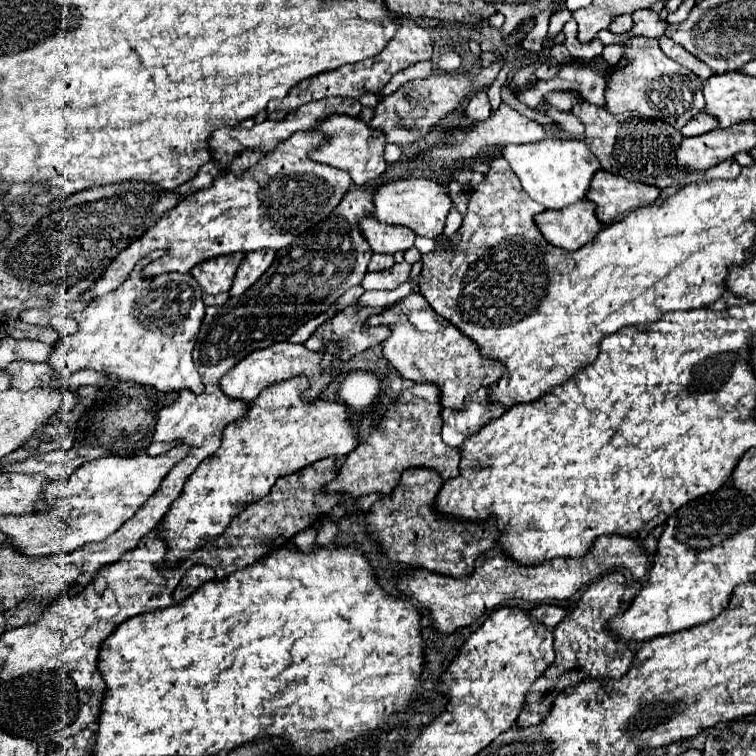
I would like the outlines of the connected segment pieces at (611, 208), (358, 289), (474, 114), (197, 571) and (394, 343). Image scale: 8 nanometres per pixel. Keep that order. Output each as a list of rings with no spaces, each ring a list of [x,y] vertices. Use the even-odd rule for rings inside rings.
[[[599,169],[589,185],[587,199],[597,205],[595,213],[601,223],[615,223],[625,213],[657,201],[659,189],[655,185],[629,181],[621,175],[611,175]]]
[[[355,285],[355,287],[351,287],[347,293],[343,293],[335,303],[338,311],[343,311],[345,307],[349,307],[349,305],[357,303],[357,299],[363,295],[363,291],[365,291],[365,289],[363,289],[361,285]]]
[[[483,93],[475,95],[475,97],[469,101],[469,105],[465,107],[465,117],[467,117],[471,123],[485,121],[489,115],[491,115],[489,99],[487,99],[487,95],[483,95]]]
[[[193,565],[193,567],[185,573],[185,577],[181,579],[181,583],[177,585],[177,589],[175,589],[175,593],[173,593],[175,603],[181,603],[181,601],[187,599],[197,587],[201,587],[203,583],[213,581],[213,579],[215,579],[215,571],[213,571],[211,567],[207,567],[207,565]]]
[[[409,293],[405,299],[387,307],[383,313],[367,319],[367,325],[385,325],[391,335],[381,343],[381,355],[395,367],[395,371],[415,383],[435,383],[443,407],[461,409],[463,399],[479,387],[489,387],[503,373],[499,361],[481,357],[477,345],[465,337],[457,327],[449,325],[441,315],[433,313],[431,305],[421,293]]]

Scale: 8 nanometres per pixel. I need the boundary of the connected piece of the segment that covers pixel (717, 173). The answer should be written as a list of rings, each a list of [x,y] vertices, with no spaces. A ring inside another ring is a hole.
[[[727,159],[727,161],[721,161],[719,165],[711,167],[705,171],[705,179],[735,179],[741,171],[741,165],[735,161],[735,159]]]

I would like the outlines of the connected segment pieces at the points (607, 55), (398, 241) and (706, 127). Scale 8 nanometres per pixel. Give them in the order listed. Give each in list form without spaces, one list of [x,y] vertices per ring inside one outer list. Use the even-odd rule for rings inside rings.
[[[609,45],[609,47],[605,47],[605,51],[603,51],[603,61],[611,67],[611,65],[615,65],[617,61],[619,61],[619,57],[623,55],[623,49],[625,49],[625,45]]]
[[[363,217],[359,221],[361,233],[365,233],[365,241],[369,241],[369,247],[373,253],[397,253],[397,251],[407,251],[413,247],[415,233],[407,227],[399,225],[385,225],[375,221],[373,217]]]
[[[701,111],[701,113],[697,113],[679,133],[683,135],[683,137],[697,137],[697,135],[705,135],[705,133],[709,133],[711,129],[717,129],[717,119],[715,117],[711,117],[711,115],[707,115],[705,111]]]

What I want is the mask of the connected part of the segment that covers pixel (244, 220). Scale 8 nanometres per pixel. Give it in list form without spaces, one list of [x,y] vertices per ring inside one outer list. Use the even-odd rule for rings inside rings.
[[[297,131],[243,175],[227,171],[217,175],[211,187],[183,197],[183,201],[165,213],[153,229],[147,229],[137,241],[133,241],[133,245],[129,245],[129,249],[117,255],[117,261],[109,265],[109,269],[97,279],[97,285],[93,285],[93,289],[89,289],[81,299],[93,301],[93,297],[101,297],[117,289],[133,271],[135,263],[155,249],[163,249],[165,255],[141,271],[147,279],[169,271],[189,273],[197,263],[235,251],[247,253],[255,249],[287,247],[297,235],[323,221],[351,187],[347,171],[319,165],[309,159],[309,153],[319,149],[323,141],[325,137],[321,133]]]

